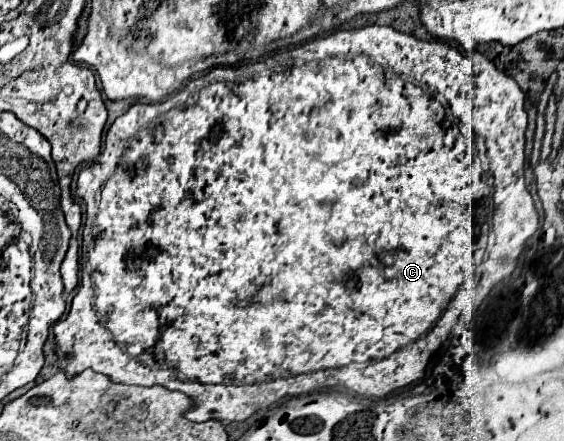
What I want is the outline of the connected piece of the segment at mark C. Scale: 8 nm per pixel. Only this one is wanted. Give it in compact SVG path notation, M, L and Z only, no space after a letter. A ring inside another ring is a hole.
M368 25L368 27L362 27L362 29L352 29L352 31L334 31L334 33L327 33L323 37L317 36L314 41L311 39L300 47L294 47L284 51L278 51L274 57L266 59L266 61L260 61L260 63L248 63L248 65L240 65L240 67L216 67L212 69L208 75L204 77L198 77L198 79L192 79L184 89L180 89L178 93L182 93L182 97L176 99L178 93L170 95L168 99L164 101L158 101L158 103L136 103L132 105L122 117L118 117L108 135L106 135L106 143L104 143L104 151L100 153L98 161L86 169L80 171L80 177L78 177L78 185L76 185L76 193L78 197L86 203L88 211L94 207L94 195L96 191L102 187L102 195L100 195L100 205L98 205L98 213L96 213L96 223L94 223L94 249L90 251L88 259L90 259L90 265L84 267L82 271L82 283L78 287L78 293L72 301L72 309L68 313L66 319L58 321L54 325L54 335L56 335L56 343L58 343L58 357L60 357L60 367L68 371L68 375L76 375L84 369L94 369L98 373L104 373L108 375L112 381L116 383L128 383L128 385L144 385L144 387L150 387L150 385L164 385L166 389L172 389L172 391L182 391L186 393L188 397L194 399L196 403L196 409L194 411L188 411L186 413L186 419L188 421L196 421L196 423L202 423L202 421L208 421L208 419L222 419L222 421L246 421L248 417L252 417L256 411L260 409L268 409L272 405L278 405L282 403L286 397L294 397L294 395L308 395L308 393L314 393L314 391L322 391L322 389L338 389L338 391L348 391L352 395L362 395L362 397L372 397L372 399L384 399L386 395L414 383L414 381L420 381L426 373L426 365L432 357L434 351L438 351L442 347L442 343L446 343L446 339L450 337L458 317L463 312L473 313L474 316L480 303L484 301L484 293L490 293L494 285L498 285L502 279L510 277L516 269L516 263L518 263L518 257L520 253L524 251L524 245L526 245L526 239L534 235L536 227L538 227L538 213L536 213L536 207L534 207L534 199L526 187L526 181L524 181L524 165L526 165L526 155L524 155L524 145L526 145L526 127L528 127L528 113L526 113L526 107L524 107L524 93L520 91L518 83L504 75L502 71L496 69L496 65L486 59L482 53L473 53L473 58L462 49L450 47L450 41L444 41L436 37L436 41L422 41L422 39L414 39L412 35L406 35L406 33L397 31L389 26L380 25ZM456 125L456 133L450 133L448 129ZM94 295L96 295L96 309L98 313L104 317L106 323L102 323L102 317L96 313L94 309ZM163 369L170 369L174 371L180 379L190 379L190 381L180 381L174 377L174 373L168 373ZM204 383L254 383L254 385L204 385Z

